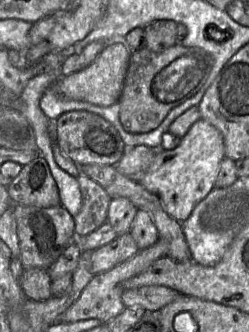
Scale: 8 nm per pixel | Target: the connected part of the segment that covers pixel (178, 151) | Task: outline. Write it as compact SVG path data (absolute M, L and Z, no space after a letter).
M200 118L181 137L176 148L156 150L153 162L140 183L148 192L160 199L165 211L172 218L183 222L216 186L219 166L225 157L223 137L216 127Z

